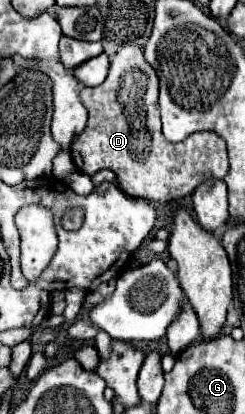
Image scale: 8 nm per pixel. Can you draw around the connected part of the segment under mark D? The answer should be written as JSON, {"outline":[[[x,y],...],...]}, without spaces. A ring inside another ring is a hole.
{"outline":[[[121,46],[111,60],[109,76],[101,86],[83,88],[81,102],[89,112],[89,122],[83,134],[71,146],[71,156],[79,172],[93,176],[95,172],[109,168],[117,174],[119,186],[133,198],[169,202],[189,196],[205,180],[221,180],[227,170],[227,150],[221,136],[215,132],[197,132],[178,143],[167,142],[161,134],[161,116],[157,106],[159,78],[155,70],[145,62],[139,46]],[[133,70],[147,76],[143,88],[131,86],[129,92],[119,92],[121,80]]]}

